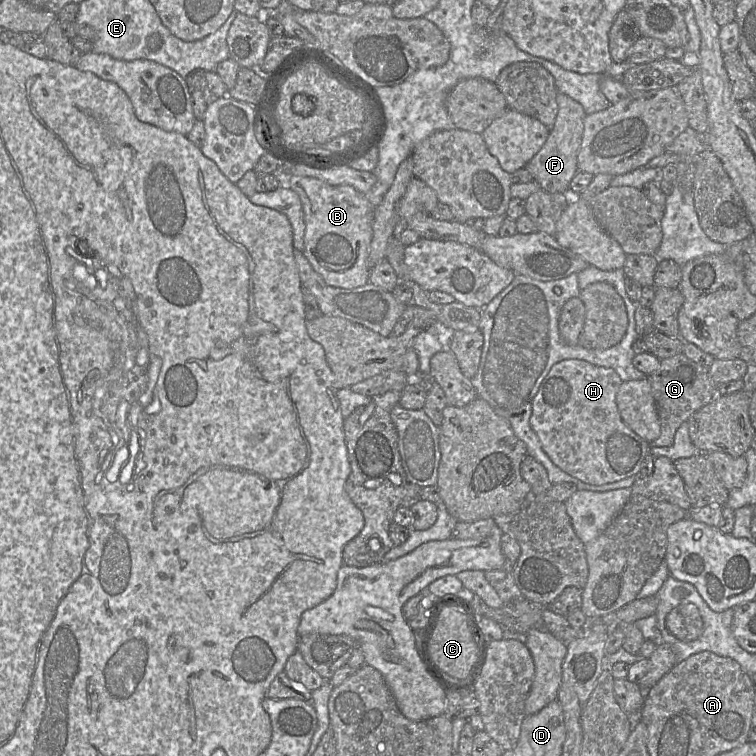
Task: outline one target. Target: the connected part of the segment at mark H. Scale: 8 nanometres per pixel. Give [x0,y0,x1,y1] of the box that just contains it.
[530,359,650,485]

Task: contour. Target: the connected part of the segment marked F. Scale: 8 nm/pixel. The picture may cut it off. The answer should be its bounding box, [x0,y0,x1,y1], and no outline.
[524,93,586,193]

